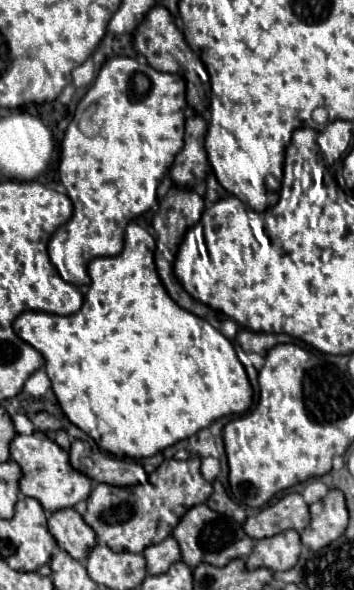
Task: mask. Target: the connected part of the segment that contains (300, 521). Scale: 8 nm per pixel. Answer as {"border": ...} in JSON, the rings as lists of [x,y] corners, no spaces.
{"border":[[[287,493],[275,505],[261,509],[253,517],[247,517],[243,529],[253,539],[265,539],[287,529],[303,531],[309,521],[309,507],[303,497],[299,493]]]}

